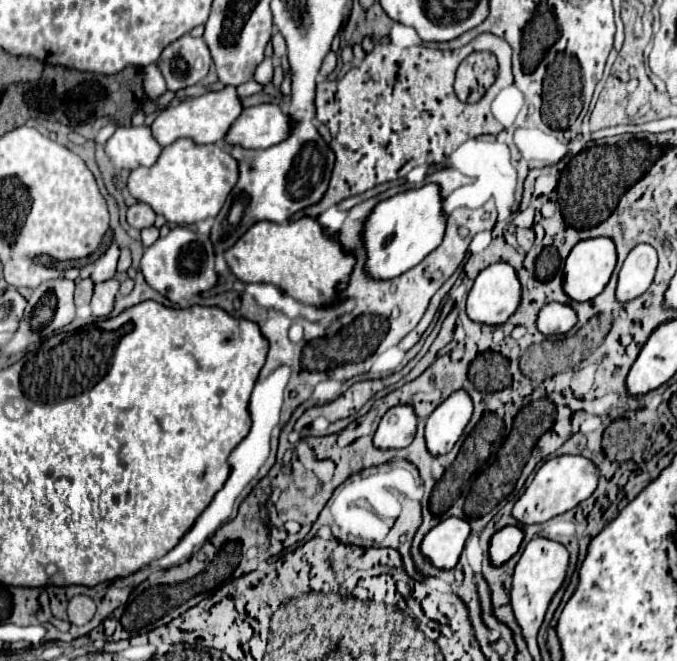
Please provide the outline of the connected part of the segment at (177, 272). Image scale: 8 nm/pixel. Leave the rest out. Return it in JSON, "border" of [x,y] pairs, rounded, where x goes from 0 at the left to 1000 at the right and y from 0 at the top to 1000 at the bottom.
{"border":[[[260,340],[251,346],[245,359],[236,359],[227,371],[213,380],[207,407],[222,434],[245,446],[257,458],[269,458],[275,449],[313,437],[322,428],[322,416],[316,410],[316,380],[307,356],[284,349],[272,340]]]}

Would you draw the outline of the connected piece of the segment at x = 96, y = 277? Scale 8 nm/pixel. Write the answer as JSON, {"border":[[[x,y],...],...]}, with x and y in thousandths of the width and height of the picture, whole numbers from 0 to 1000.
{"border":[[[165,368],[165,371],[160,374],[160,380],[136,401],[136,416],[133,416],[133,422],[136,422],[139,428],[165,422],[165,419],[171,416],[174,389],[177,389],[177,374],[174,374],[174,368]]]}

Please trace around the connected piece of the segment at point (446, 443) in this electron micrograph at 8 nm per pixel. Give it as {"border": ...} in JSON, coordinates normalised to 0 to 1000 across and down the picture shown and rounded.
{"border":[[[685,592],[668,595],[629,637],[629,676],[635,688],[659,688],[679,664],[697,631],[697,604]]]}

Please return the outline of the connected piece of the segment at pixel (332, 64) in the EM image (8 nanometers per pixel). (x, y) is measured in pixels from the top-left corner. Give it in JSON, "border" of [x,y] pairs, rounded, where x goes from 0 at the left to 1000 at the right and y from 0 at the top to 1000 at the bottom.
{"border":[[[487,77],[477,91],[473,103],[471,113],[474,116],[483,116],[496,101],[498,83],[495,79]]]}

